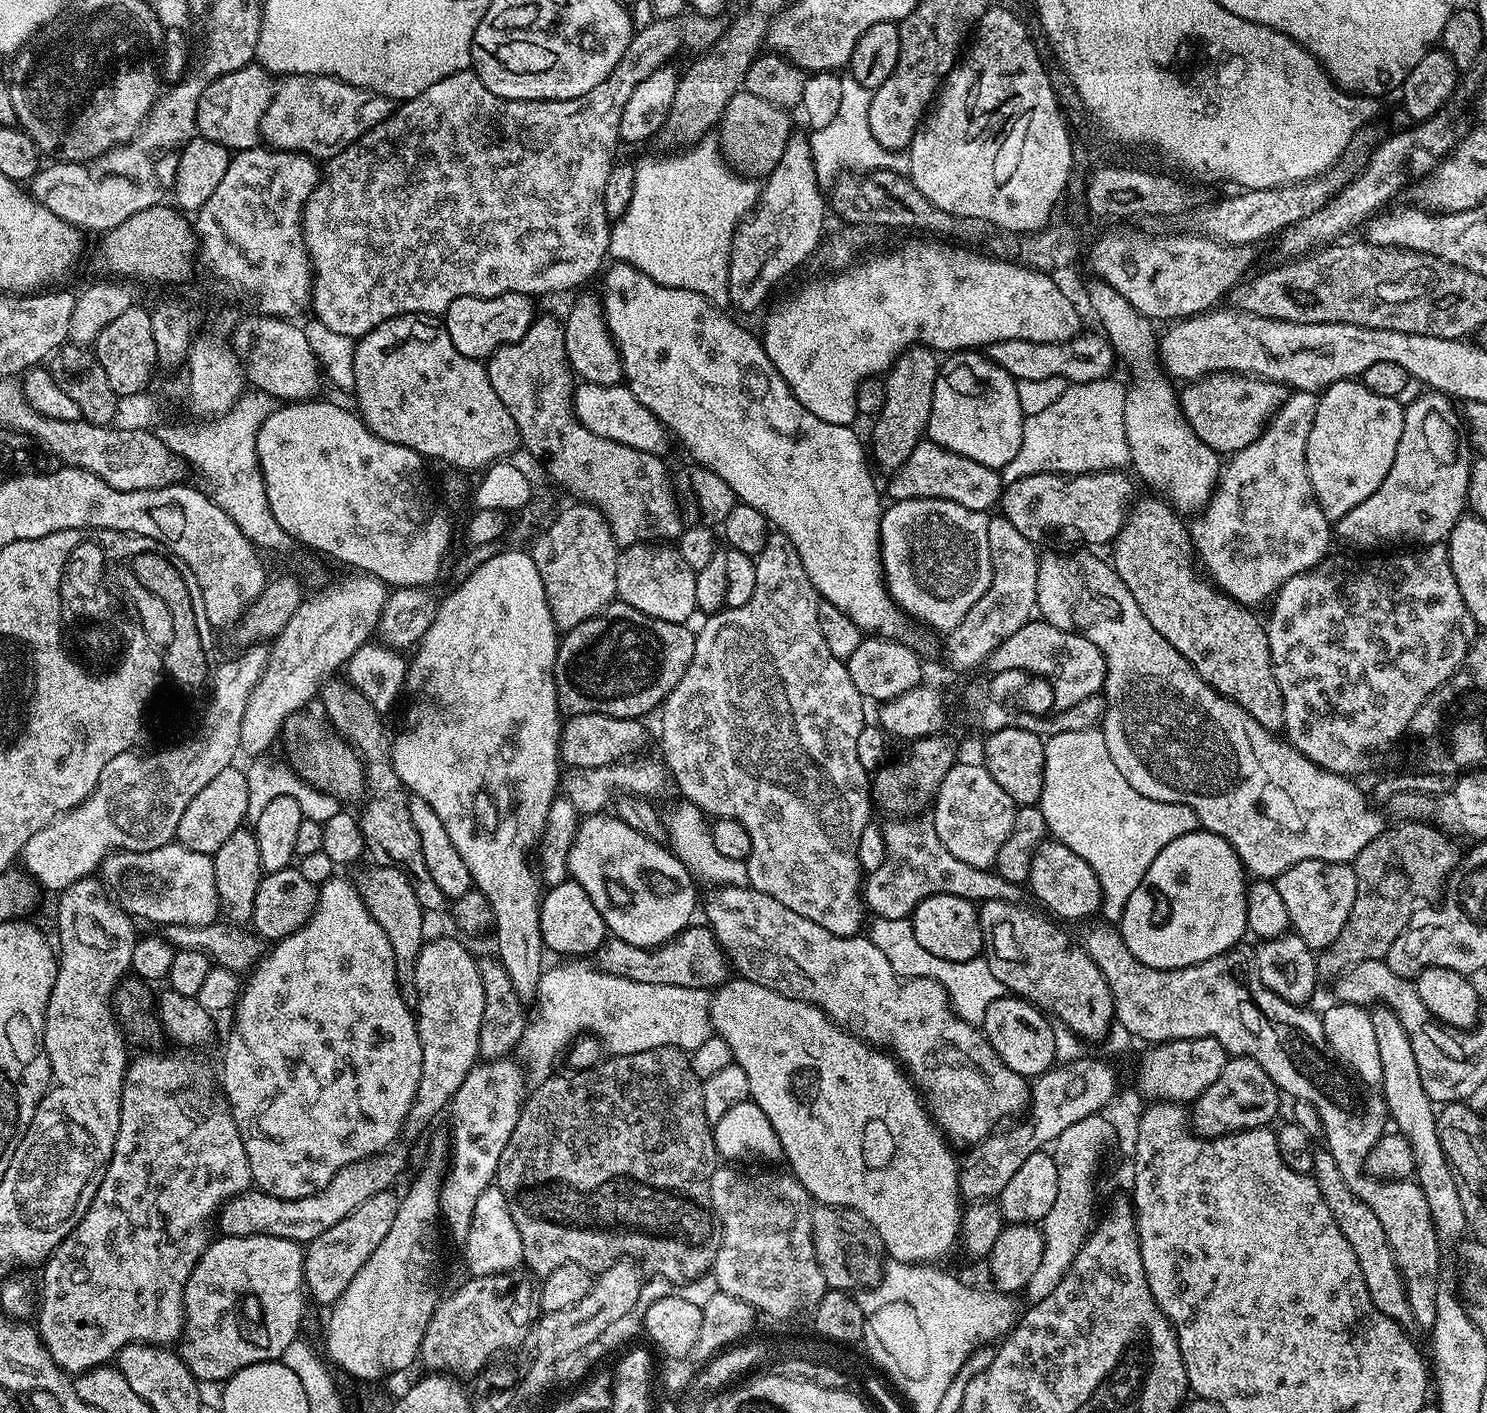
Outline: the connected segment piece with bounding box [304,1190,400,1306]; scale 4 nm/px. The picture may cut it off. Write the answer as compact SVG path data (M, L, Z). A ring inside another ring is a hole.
M385 1190L366 1198L358 1210L346 1214L342 1222L330 1226L318 1238L306 1245L304 1258L304 1286L309 1297L320 1304L332 1306L346 1290L354 1276L365 1266L374 1250L393 1225L394 1216L399 1210L400 1201L395 1191Z

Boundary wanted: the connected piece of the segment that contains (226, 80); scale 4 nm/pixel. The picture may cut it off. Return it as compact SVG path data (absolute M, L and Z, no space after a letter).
M256 62L220 76L203 89L202 98L198 98L197 133L210 138L210 142L226 146L233 153L257 147L262 140L260 123L277 91L278 84L273 73Z

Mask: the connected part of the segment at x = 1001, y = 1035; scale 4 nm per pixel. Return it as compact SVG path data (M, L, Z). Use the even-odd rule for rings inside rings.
M1005 994L986 1006L982 1031L990 1046L994 1046L998 1058L1002 1058L1010 1070L1026 1078L1035 1078L1057 1063L1051 1024L1052 1020L1035 1005L1015 994Z

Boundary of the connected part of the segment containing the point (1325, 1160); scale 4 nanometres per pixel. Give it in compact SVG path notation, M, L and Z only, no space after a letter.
M1317 1150L1314 1154L1314 1166L1311 1175L1316 1185L1322 1190L1330 1212L1338 1222L1338 1228L1350 1242L1350 1250L1354 1250L1354 1258L1358 1258L1358 1266L1362 1266L1362 1278L1366 1282L1366 1290L1370 1290L1370 1300L1378 1310L1394 1322L1398 1322L1408 1330L1416 1324L1416 1318L1410 1308L1410 1298L1404 1289L1404 1279L1398 1270L1398 1262L1394 1258L1394 1250L1390 1246L1390 1238L1386 1238L1386 1230L1382 1230L1382 1222L1378 1222L1378 1214L1366 1206L1366 1202L1354 1195L1350 1186L1346 1186L1346 1178L1342 1178L1342 1170L1334 1162L1327 1150Z

